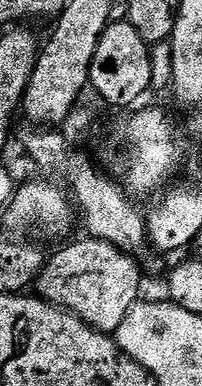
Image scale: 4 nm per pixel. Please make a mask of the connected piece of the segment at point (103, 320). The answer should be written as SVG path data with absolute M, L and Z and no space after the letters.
M81 238L75 243L67 242L62 245L67 245L67 247L60 248L54 256L51 254L47 258L46 264L42 267L36 280L37 294L47 303L52 303L55 307L64 307L73 315L79 315L88 326L94 327L98 331L116 333L120 329L124 317L128 317L128 309L132 309L132 305L139 302L138 290L142 287L144 272L134 256L127 255L116 245L103 239Z

